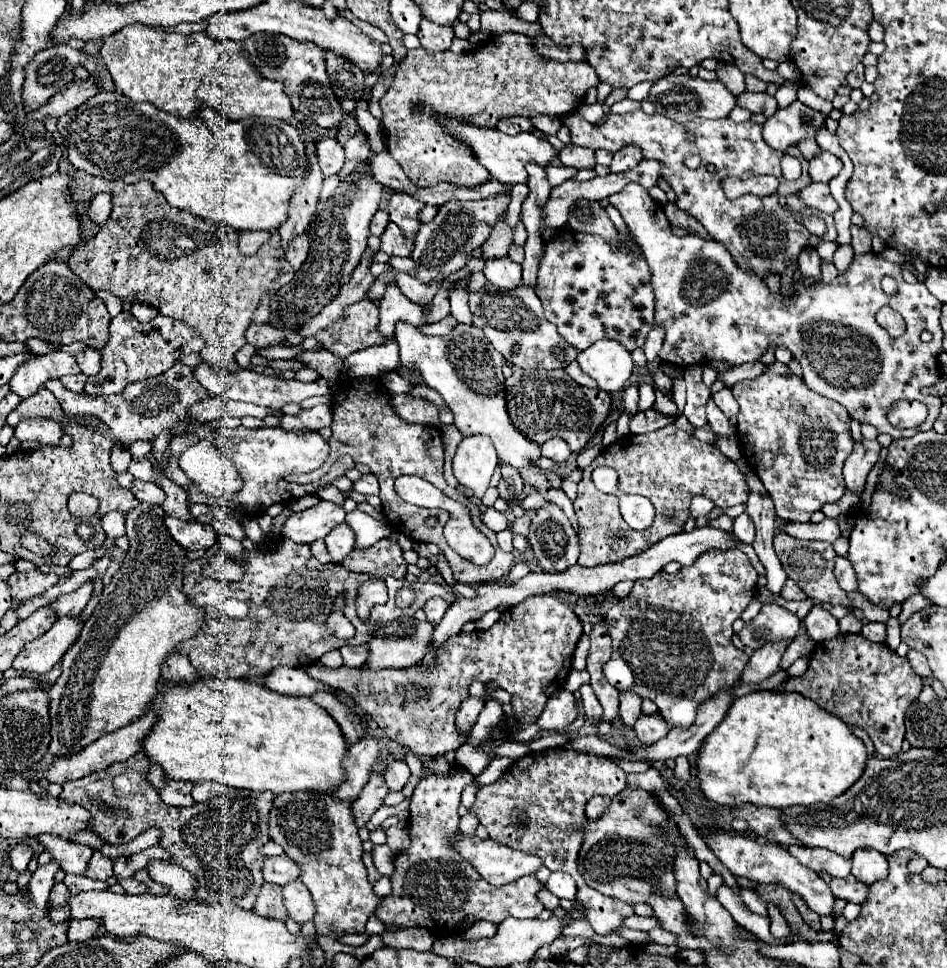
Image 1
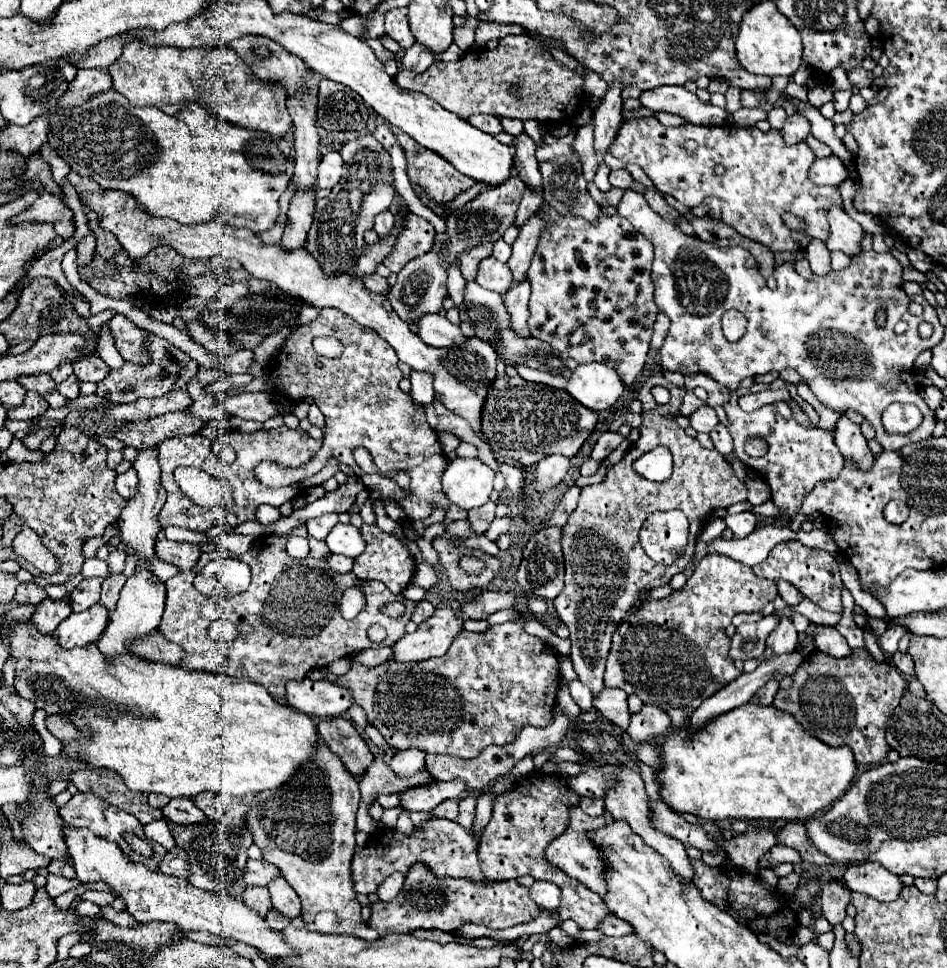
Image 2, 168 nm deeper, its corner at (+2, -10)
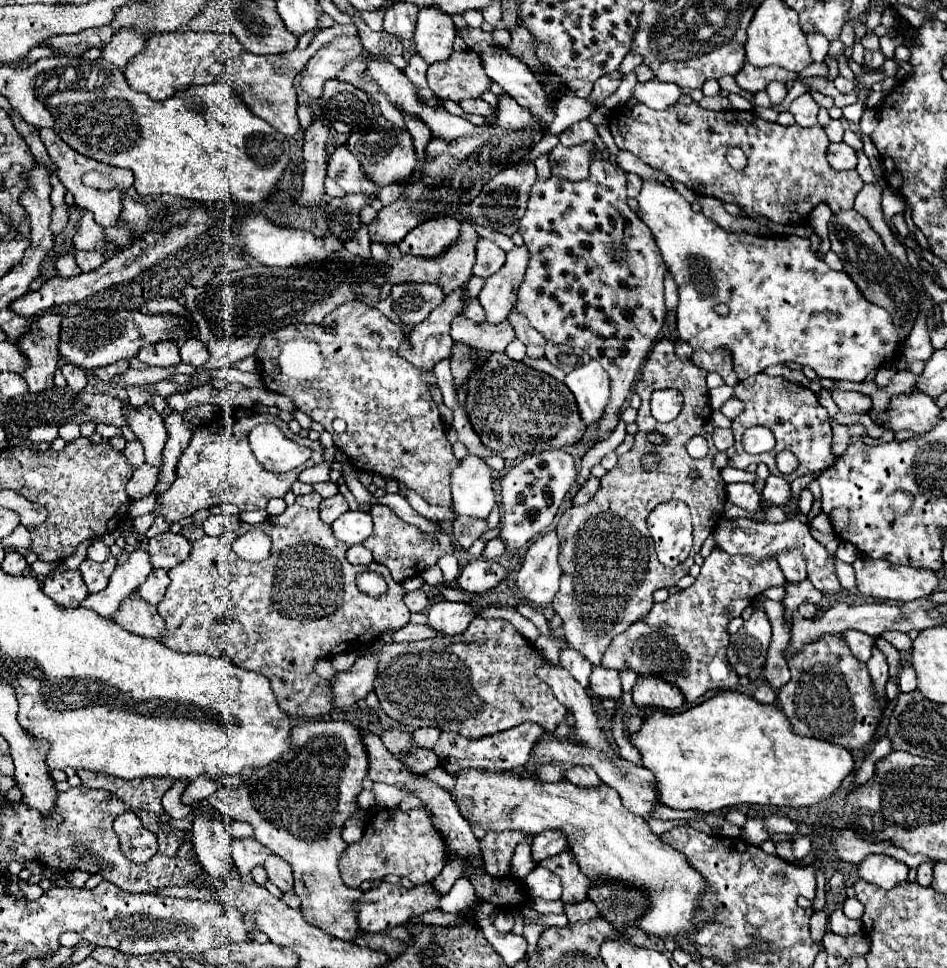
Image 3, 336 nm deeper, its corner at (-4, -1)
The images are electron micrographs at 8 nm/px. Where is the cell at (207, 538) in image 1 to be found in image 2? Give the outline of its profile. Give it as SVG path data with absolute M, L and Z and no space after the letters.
M161 536L155 544L157 548L157 556L165 562L177 564L179 570L191 570L199 556L201 556L201 548L199 544L191 544L191 542L171 542L165 536Z

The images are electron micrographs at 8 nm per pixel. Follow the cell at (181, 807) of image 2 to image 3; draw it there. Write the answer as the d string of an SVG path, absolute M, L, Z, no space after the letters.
M195 813L191 843L195 847L197 861L213 879L231 879L233 859L231 859L231 833L219 821L211 819L207 813Z

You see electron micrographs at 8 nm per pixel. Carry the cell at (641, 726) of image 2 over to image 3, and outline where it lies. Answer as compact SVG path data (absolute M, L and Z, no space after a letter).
M643 675L637 677L637 683L633 687L633 703L639 707L659 707L663 711L677 713L681 711L685 699L681 691L675 691L671 683L663 683L663 679L643 679Z

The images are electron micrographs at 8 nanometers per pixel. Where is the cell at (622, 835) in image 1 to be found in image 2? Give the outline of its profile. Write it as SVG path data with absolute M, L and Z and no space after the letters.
M571 808L571 822L569 822L567 830L559 838L555 838L547 848L547 860L551 864L555 864L557 868L567 872L571 878L583 882L591 892L599 894L601 898L607 894L607 882L605 882L607 864L603 864L605 862L603 852L597 848L597 844L591 842L591 838L587 834L601 828L601 826L605 826L605 824L611 824L611 822L613 822L613 816L609 812L605 812L597 818L591 818L581 808Z

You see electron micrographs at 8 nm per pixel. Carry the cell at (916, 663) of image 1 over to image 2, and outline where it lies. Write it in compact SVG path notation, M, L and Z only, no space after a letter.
M895 652L893 654L893 664L895 668L905 674L905 676L915 676L915 666L913 666L913 660L909 654L901 654L901 652Z

